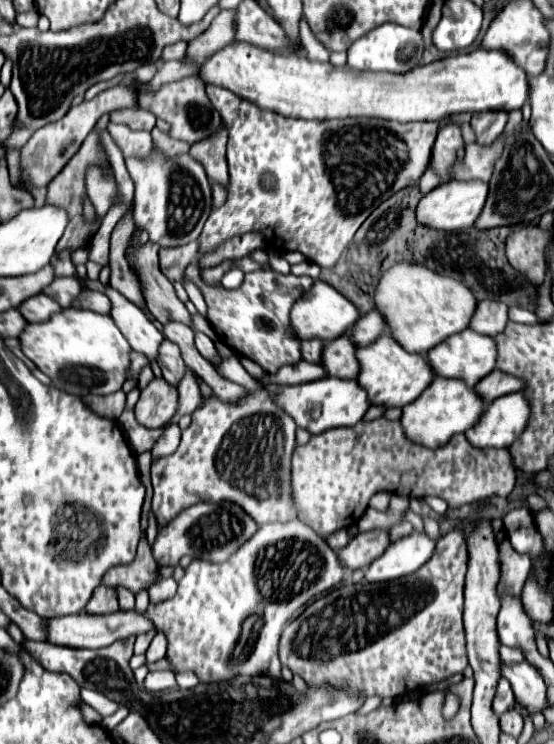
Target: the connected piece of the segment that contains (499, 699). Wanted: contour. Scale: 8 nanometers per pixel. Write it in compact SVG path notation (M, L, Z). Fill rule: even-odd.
M500 681L498 685L498 691L496 691L496 697L494 697L494 711L498 715L514 709L514 693L512 693L512 687L508 681Z

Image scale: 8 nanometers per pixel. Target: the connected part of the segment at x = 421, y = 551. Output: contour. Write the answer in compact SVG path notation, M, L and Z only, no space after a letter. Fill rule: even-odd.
M412 533L408 537L402 537L390 543L390 547L386 547L386 551L370 563L364 579L368 583L382 583L410 575L412 571L418 571L426 559L432 557L434 547L436 541L426 533Z

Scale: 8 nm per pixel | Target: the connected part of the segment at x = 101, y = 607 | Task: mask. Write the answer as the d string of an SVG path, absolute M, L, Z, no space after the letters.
M98 587L94 597L90 599L88 607L86 607L88 613L114 613L118 611L118 601L116 601L116 587Z

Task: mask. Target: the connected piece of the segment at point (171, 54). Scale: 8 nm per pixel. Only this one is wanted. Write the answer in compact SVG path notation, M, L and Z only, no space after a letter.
M178 41L178 43L174 43L174 45L168 45L166 49L164 49L164 55L162 55L162 59L164 61L184 61L186 59L186 47L188 47L188 43L186 41Z

